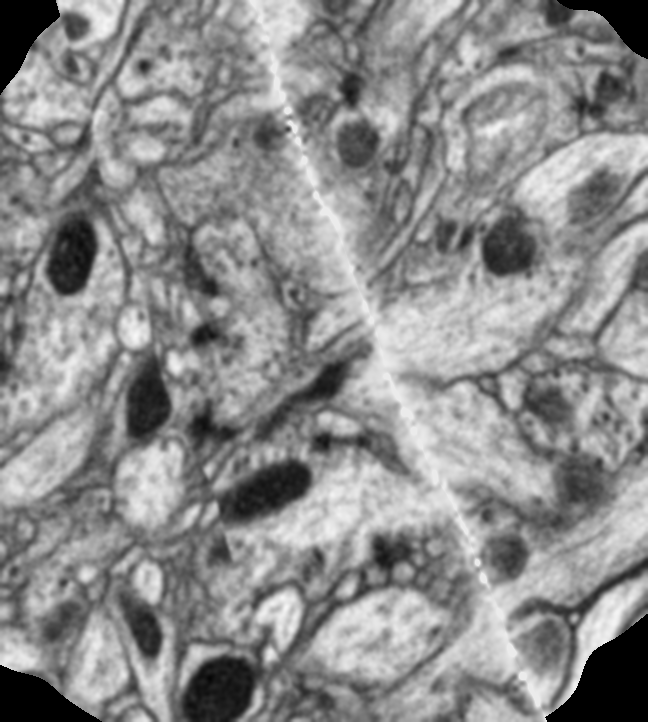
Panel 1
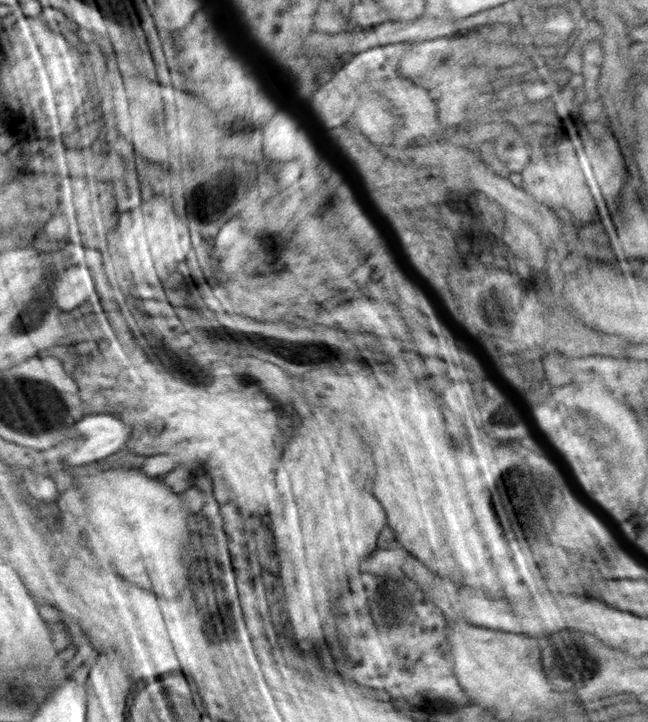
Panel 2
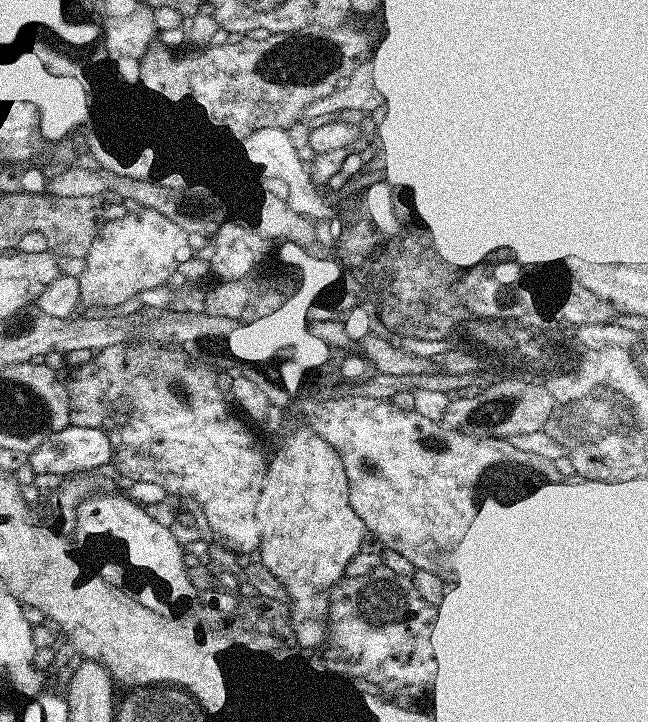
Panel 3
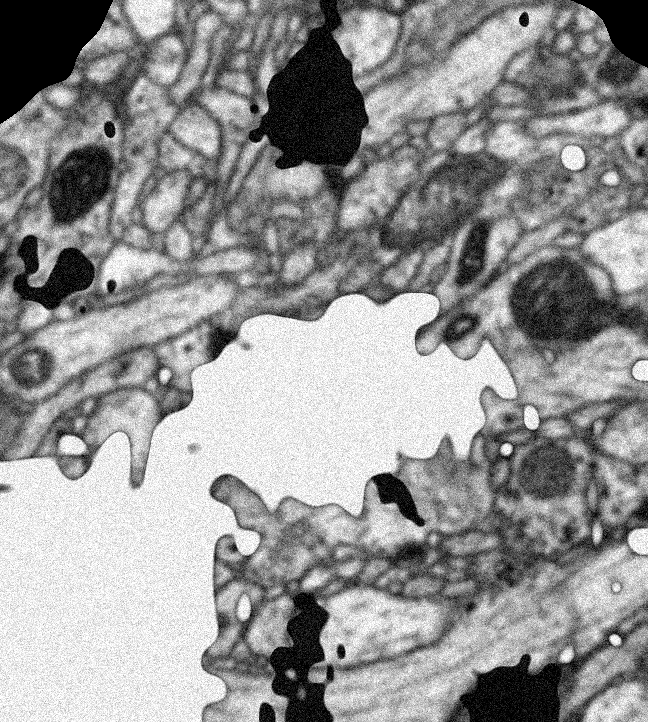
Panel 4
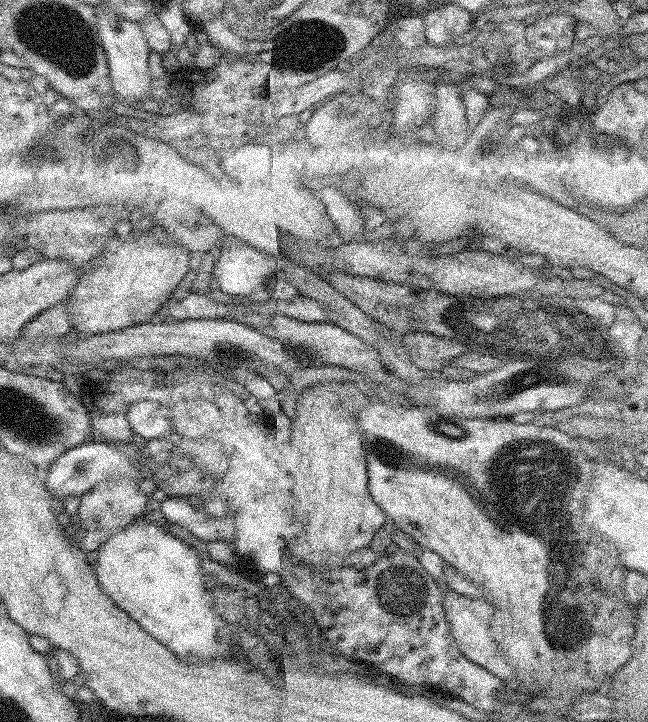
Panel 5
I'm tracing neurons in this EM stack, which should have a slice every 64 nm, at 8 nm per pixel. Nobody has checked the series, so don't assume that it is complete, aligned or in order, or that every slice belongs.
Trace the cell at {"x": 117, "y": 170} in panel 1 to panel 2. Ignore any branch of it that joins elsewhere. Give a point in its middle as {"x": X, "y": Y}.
{"x": 370, "y": 70}

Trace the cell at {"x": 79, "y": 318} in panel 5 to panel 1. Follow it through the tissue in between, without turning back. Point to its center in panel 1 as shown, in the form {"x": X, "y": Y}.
{"x": 148, "y": 478}

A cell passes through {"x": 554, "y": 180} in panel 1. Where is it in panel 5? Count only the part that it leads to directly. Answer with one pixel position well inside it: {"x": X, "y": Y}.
{"x": 632, "y": 513}

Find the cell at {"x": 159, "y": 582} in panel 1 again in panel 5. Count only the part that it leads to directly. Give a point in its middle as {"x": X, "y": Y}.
{"x": 53, "y": 323}

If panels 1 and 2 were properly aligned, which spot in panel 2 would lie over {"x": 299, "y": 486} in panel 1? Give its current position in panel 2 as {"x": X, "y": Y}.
{"x": 197, "y": 382}

